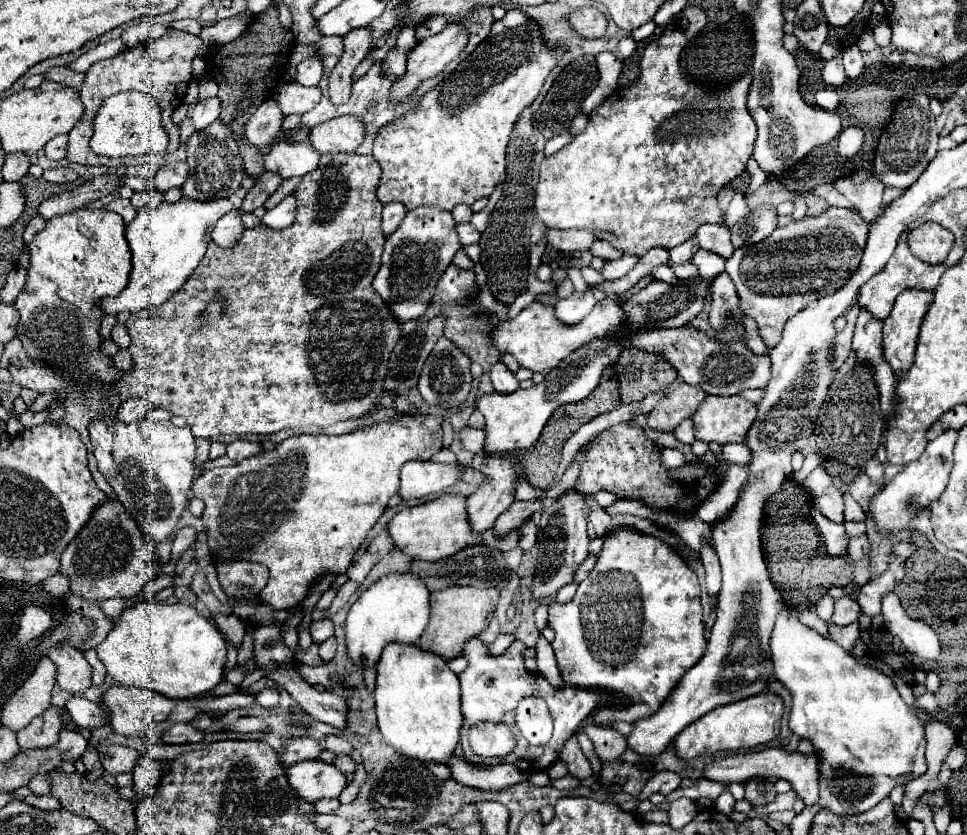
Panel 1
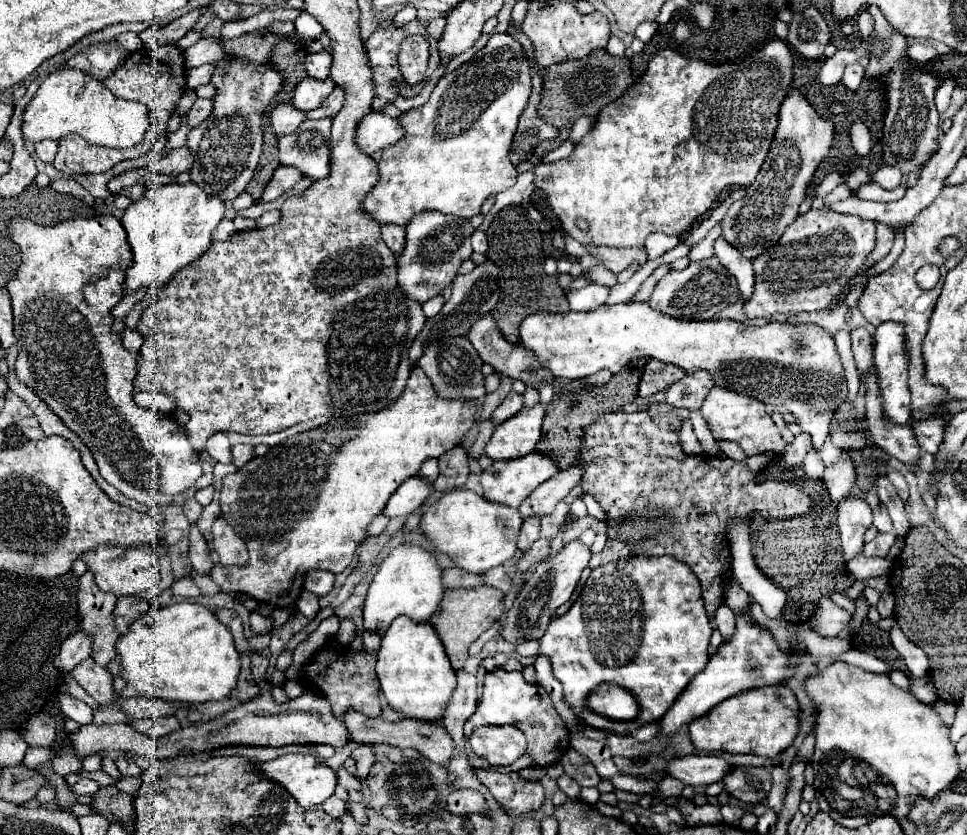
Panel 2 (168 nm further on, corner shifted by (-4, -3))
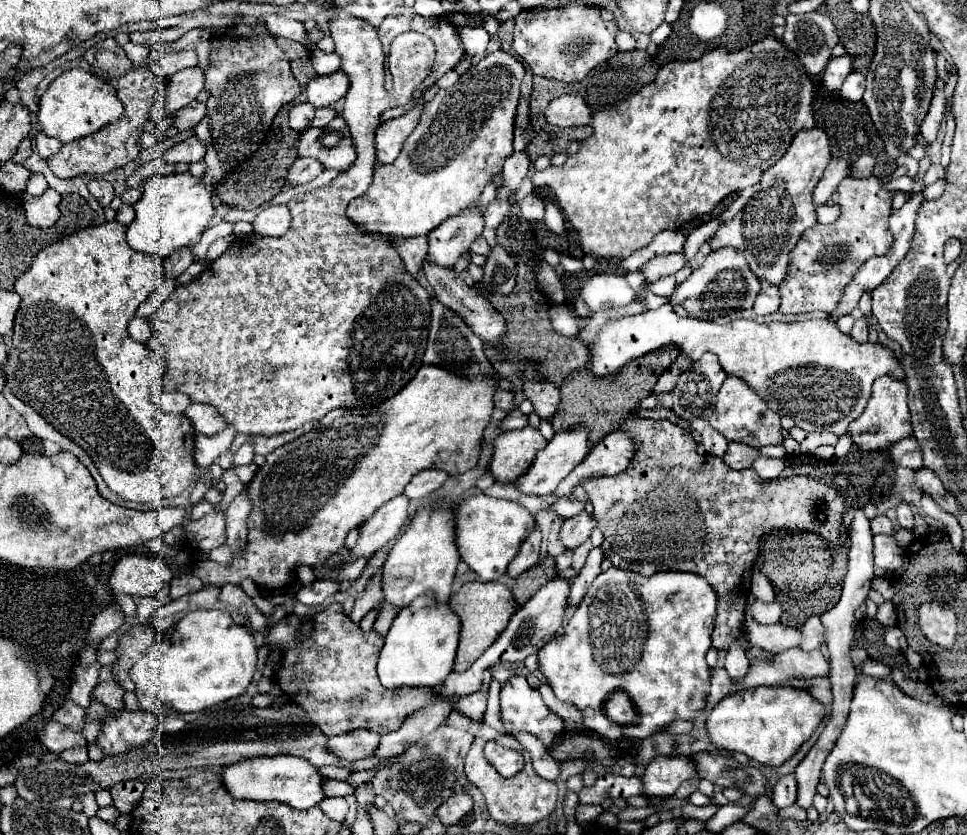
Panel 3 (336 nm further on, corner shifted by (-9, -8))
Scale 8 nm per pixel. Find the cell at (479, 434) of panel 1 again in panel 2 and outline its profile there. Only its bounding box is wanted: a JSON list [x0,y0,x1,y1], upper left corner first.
[216,366,476,606]

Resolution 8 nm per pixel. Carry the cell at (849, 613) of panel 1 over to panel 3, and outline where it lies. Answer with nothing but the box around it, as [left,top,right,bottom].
[801,615,827,651]

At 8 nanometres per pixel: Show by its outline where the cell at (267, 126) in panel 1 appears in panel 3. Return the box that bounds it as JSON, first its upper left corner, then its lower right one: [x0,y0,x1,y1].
[289,103,315,131]

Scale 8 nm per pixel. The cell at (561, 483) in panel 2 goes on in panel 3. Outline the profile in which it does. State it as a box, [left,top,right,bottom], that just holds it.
[557,431,633,497]

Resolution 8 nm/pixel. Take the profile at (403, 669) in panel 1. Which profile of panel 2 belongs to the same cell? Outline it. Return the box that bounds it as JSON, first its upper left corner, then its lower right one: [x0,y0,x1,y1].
[376,618,456,720]

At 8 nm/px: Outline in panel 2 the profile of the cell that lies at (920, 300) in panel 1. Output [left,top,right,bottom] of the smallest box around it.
[874,322,910,426]

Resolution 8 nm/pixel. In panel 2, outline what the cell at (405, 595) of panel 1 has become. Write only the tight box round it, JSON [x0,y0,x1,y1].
[364,544,444,634]

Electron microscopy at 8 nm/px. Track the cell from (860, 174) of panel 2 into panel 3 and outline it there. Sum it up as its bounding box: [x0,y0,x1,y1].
[886,176,925,191]

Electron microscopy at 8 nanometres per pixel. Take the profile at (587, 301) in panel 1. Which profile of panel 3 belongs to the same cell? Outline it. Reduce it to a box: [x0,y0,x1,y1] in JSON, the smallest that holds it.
[581,273,637,311]

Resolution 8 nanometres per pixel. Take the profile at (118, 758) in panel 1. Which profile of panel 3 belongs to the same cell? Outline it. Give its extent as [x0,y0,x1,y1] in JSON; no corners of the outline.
[59,747,89,763]

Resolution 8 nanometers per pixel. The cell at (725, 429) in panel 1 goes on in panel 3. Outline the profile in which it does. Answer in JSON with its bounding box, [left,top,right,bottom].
[709,375,783,449]

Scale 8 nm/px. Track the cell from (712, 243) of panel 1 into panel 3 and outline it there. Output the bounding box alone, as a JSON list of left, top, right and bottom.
[753,279,779,315]

